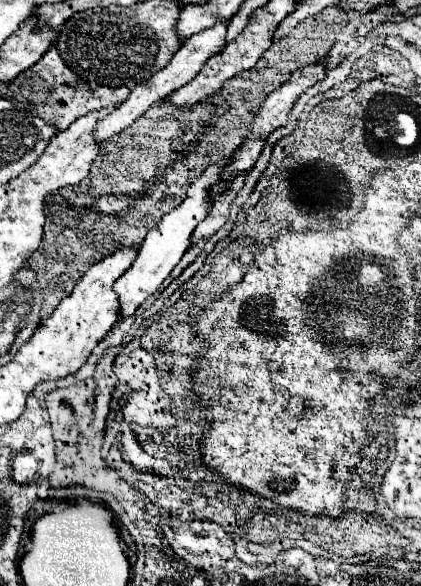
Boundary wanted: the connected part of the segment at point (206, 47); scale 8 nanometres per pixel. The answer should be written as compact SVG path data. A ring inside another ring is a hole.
M217 22L213 28L203 30L203 32L199 32L199 34L193 34L191 38L187 38L187 42L181 44L181 48L179 48L177 54L169 60L167 66L163 66L159 72L155 72L153 78L143 80L141 84L137 84L137 86L131 90L131 94L127 96L125 102L121 102L109 116L105 116L103 120L97 122L97 126L95 126L95 130L93 130L95 142L103 142L103 140L111 138L113 134L123 132L123 130L125 130L127 126L131 126L141 114L145 114L157 100L163 100L163 98L165 98L167 94L171 94L173 90L177 90L177 88L181 88L183 84L191 82L191 80L199 74L201 66L203 66L213 54L217 54L217 52L223 50L225 32L227 32L227 22Z

